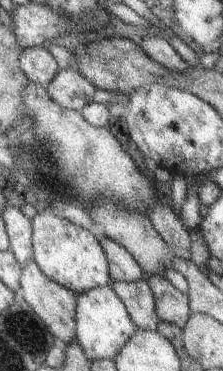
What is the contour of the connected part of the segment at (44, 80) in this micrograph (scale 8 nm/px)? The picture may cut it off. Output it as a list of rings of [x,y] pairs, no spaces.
[[[43,46],[25,48],[19,57],[19,67],[27,75],[29,82],[41,86],[47,86],[60,71],[55,57]]]

